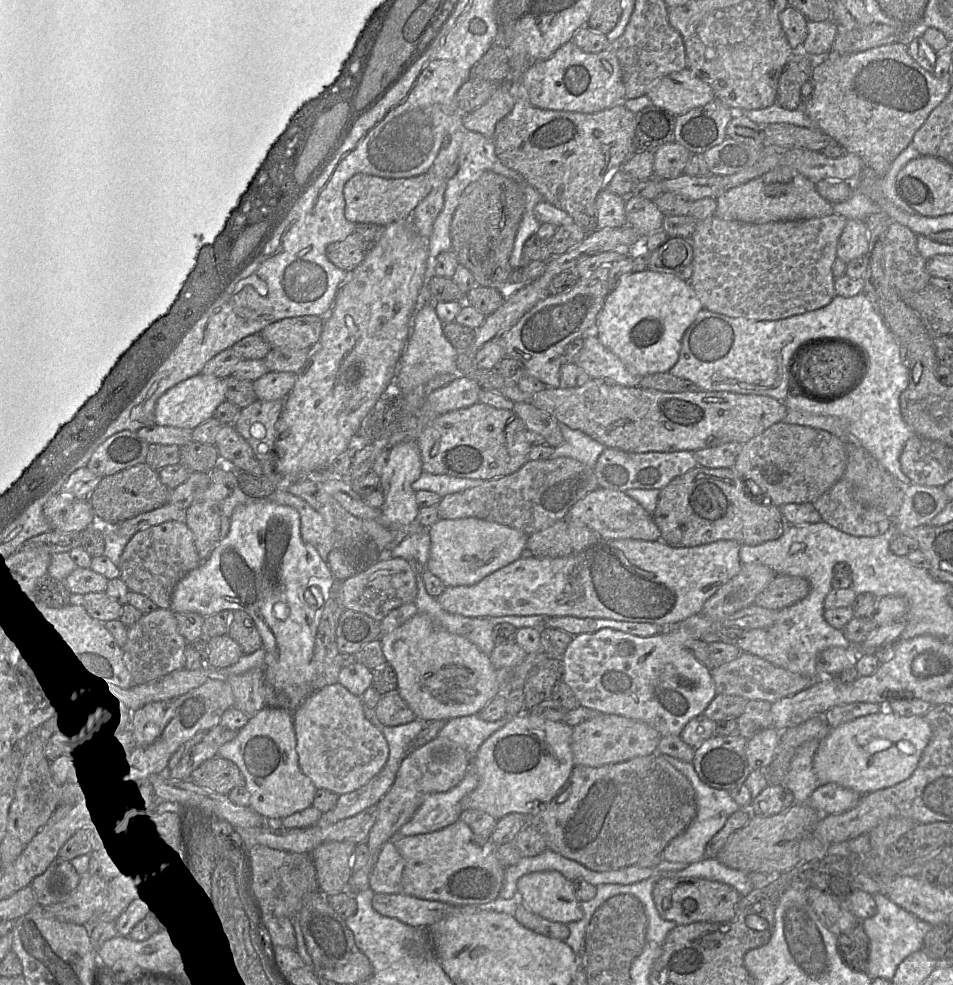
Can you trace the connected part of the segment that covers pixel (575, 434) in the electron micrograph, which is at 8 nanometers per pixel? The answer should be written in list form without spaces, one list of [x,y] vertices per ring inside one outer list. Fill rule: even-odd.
[[[559,423],[564,441],[554,449],[552,458],[569,457],[594,469],[599,456],[606,446],[591,438],[580,430],[574,430]]]

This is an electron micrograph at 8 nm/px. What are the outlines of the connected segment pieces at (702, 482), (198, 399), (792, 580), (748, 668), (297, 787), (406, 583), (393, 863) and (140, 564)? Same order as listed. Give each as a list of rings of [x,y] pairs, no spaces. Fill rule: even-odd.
[[[700,465],[660,490],[652,518],[660,531],[660,539],[672,547],[693,547],[719,540],[758,545],[778,539],[788,525],[778,507],[751,498],[747,483],[733,468]]]
[[[198,374],[166,391],[157,401],[155,424],[193,430],[211,419],[218,406],[226,400],[226,378]]]
[[[777,575],[757,595],[754,604],[770,610],[781,610],[805,598],[810,592],[809,582],[801,577]]]
[[[742,652],[731,662],[711,669],[717,694],[738,696],[746,701],[764,700],[774,703],[808,688],[815,681],[778,667],[756,655]]]
[[[264,706],[249,717],[233,740],[218,749],[216,756],[232,761],[239,768],[249,792],[249,807],[266,821],[278,822],[312,806],[316,787],[299,767],[292,712]]]
[[[380,552],[379,560],[355,576],[342,581],[343,605],[380,622],[392,610],[413,603],[417,596],[416,573],[403,558],[393,558],[390,552]]]
[[[391,841],[386,842],[369,878],[369,889],[375,894],[401,894],[404,861]]]
[[[166,521],[136,532],[119,559],[121,580],[130,591],[142,594],[158,608],[170,609],[171,595],[177,583],[200,564],[194,535],[185,522]]]

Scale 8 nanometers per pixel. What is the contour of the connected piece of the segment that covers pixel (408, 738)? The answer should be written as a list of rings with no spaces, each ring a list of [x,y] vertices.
[[[415,719],[412,722],[399,726],[384,726],[381,730],[389,749],[388,760],[385,766],[396,772],[402,759],[412,750],[412,742],[422,730],[425,722]]]

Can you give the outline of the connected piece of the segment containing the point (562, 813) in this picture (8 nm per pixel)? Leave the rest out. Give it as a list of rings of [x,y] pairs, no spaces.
[[[662,754],[639,756],[624,762],[608,764],[600,767],[575,765],[565,785],[549,801],[541,803],[534,812],[526,817],[526,823],[533,826],[543,837],[546,848],[561,856],[574,860],[584,867],[597,871],[617,870],[626,866],[636,865],[638,862],[660,856],[664,848],[675,838],[682,835],[697,815],[697,798],[694,788],[685,775],[661,757]]]

